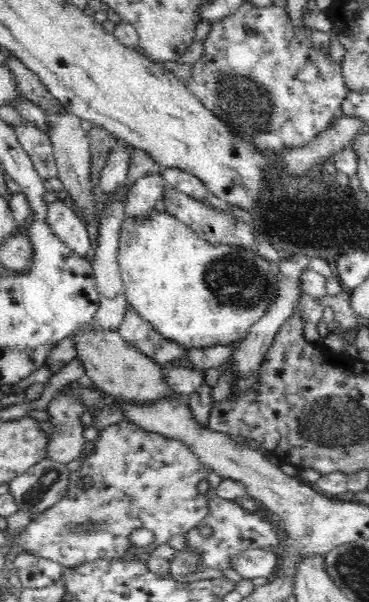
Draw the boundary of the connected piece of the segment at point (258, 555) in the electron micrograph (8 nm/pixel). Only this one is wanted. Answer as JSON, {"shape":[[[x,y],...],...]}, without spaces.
{"shape":[[[262,547],[245,548],[231,558],[232,570],[250,580],[256,577],[271,579],[276,574],[277,563],[277,553]]]}

